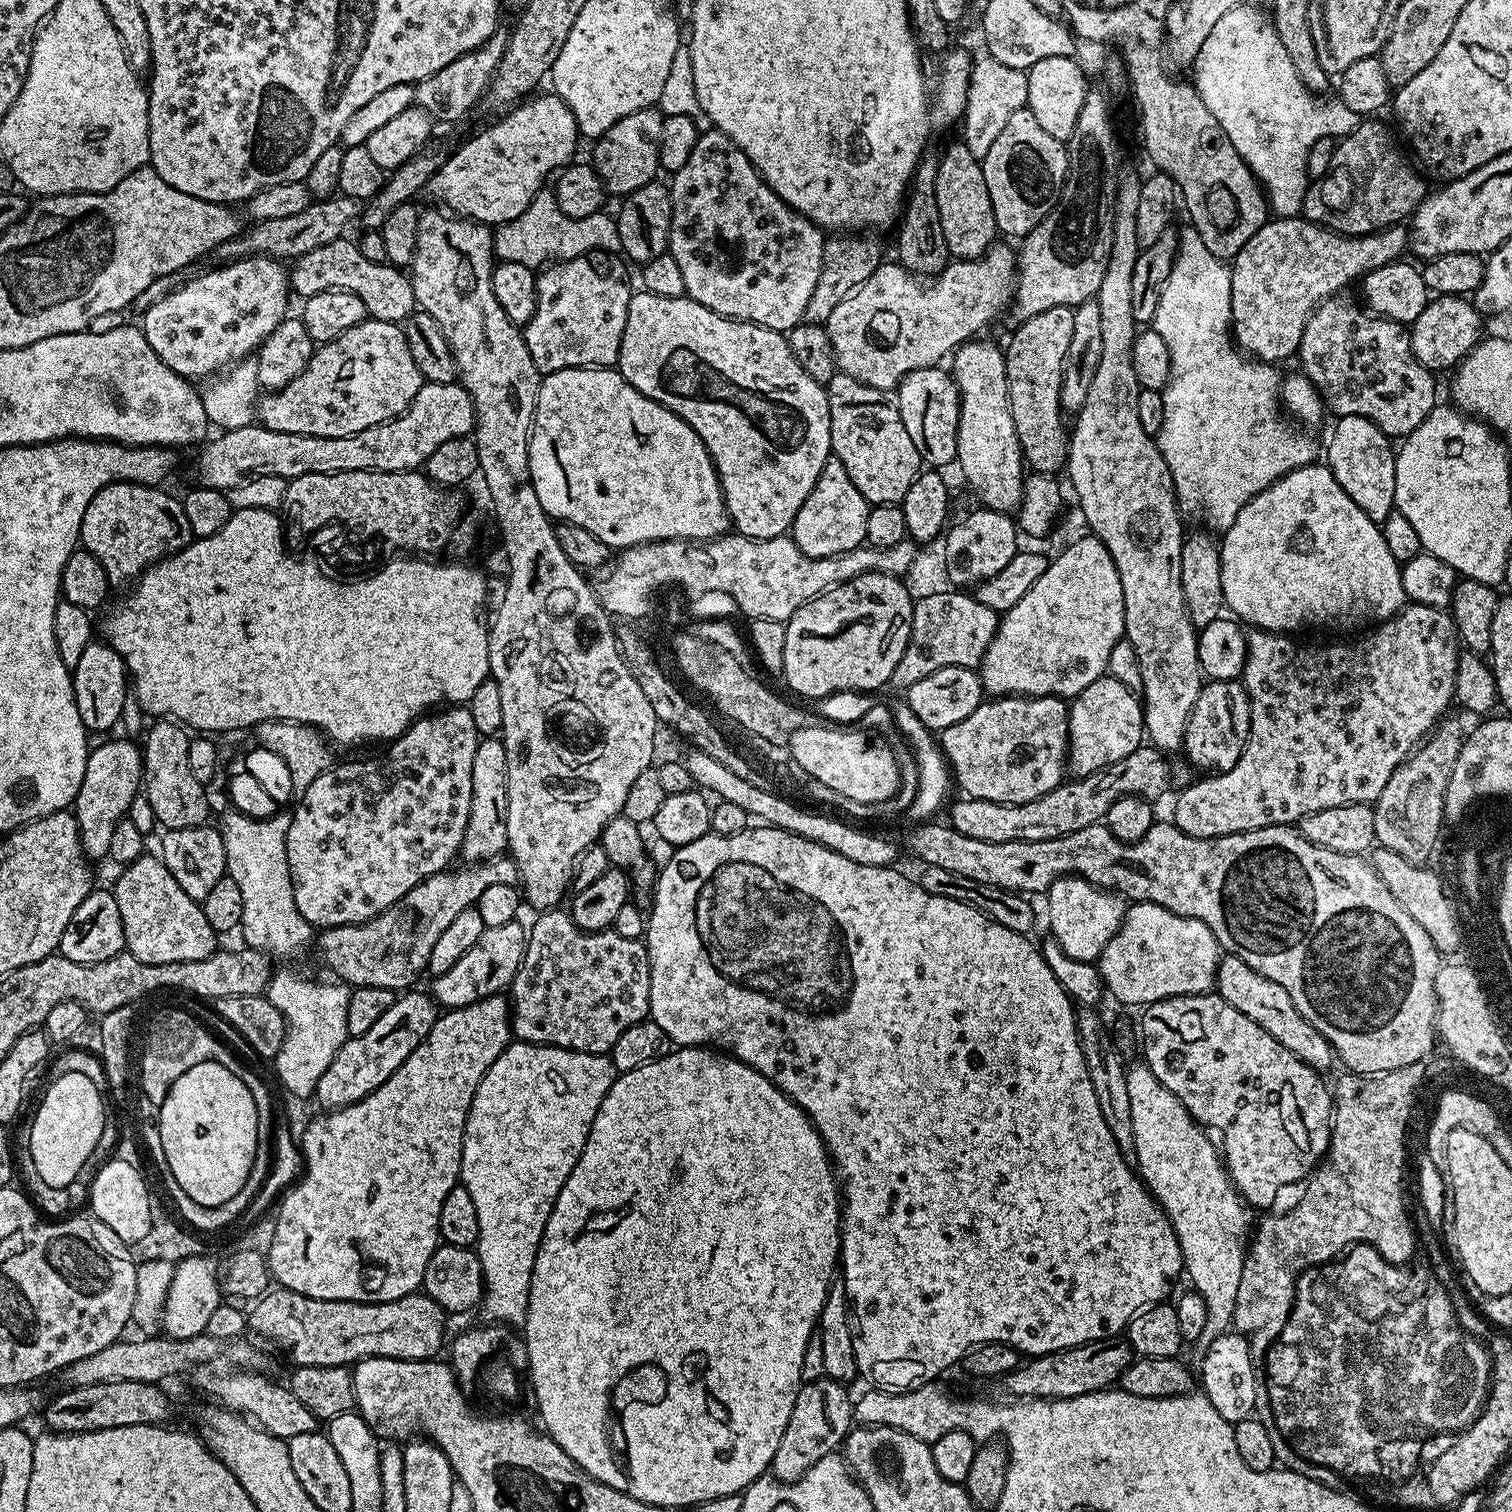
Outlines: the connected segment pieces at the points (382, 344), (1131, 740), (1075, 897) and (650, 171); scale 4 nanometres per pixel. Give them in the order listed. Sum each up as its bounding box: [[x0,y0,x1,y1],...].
[[256,318,425,438],[1067,676,1146,777],[1046,876,1126,964],[590,106,664,198]]

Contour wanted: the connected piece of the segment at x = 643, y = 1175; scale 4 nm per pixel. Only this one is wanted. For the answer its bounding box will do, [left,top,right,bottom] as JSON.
[522,1046,842,1510]

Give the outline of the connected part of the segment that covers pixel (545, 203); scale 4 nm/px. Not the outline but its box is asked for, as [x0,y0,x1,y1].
[495,190,620,270]

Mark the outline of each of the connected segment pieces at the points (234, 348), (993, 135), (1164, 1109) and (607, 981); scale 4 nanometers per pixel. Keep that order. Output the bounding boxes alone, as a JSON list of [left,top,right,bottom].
[[142,256,290,378],[962,55,1028,162],[1128,1062,1250,1336],[510,910,650,1056]]

